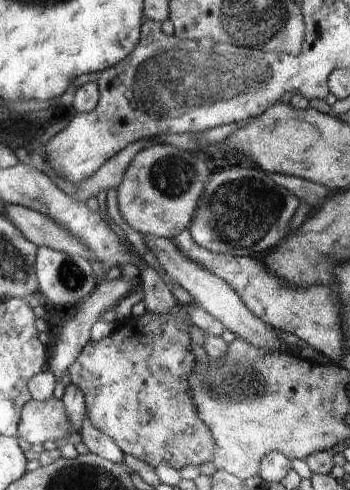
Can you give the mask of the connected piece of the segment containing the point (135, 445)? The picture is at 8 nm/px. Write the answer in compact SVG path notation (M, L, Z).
M177 305L168 314L146 311L142 316L130 317L100 341L86 343L78 358L69 366L70 382L76 384L86 402L86 416L92 426L110 436L125 454L132 454L156 468L162 462L176 470L184 466L200 466L212 462L216 444L208 426L200 420L193 403L188 376L195 364L190 338L190 310L196 306Z

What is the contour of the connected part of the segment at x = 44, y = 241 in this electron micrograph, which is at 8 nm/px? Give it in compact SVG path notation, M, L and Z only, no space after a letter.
M7 205L7 218L37 247L46 246L90 261L90 252L70 230L54 222L53 218L25 206Z

